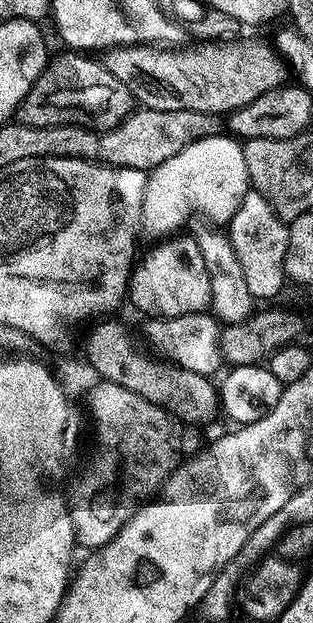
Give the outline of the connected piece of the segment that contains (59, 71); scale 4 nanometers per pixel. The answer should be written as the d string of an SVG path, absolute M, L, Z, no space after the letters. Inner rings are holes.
M74 49L64 52L48 58L47 66L19 103L18 122L34 127L77 125L100 133L113 130L131 114L137 103L135 96L100 60L98 63L90 54Z

